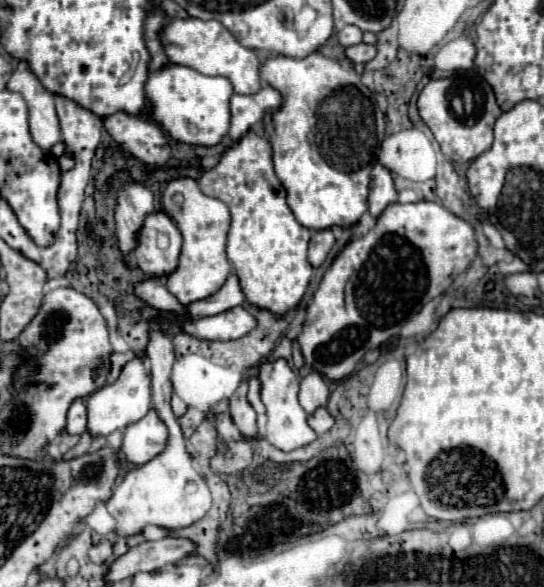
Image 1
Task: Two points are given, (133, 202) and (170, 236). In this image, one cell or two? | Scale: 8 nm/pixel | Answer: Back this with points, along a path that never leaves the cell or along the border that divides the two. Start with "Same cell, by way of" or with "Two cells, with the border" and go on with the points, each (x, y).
Two cells, with the border (134, 264), (133, 257), (135, 248), (138, 246), (139, 232), (141, 231), (141, 228), (143, 228), (147, 216), (149, 214), (152, 214), (156, 209)

